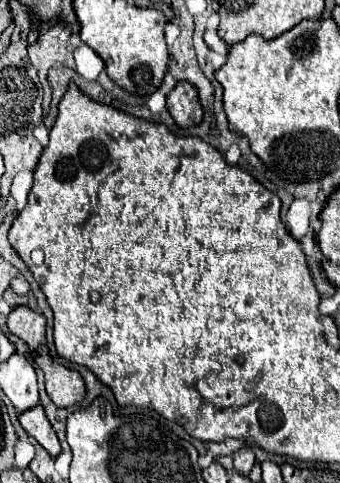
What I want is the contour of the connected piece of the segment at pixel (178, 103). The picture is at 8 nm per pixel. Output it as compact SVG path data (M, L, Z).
M177 82L175 88L167 94L167 108L177 122L177 126L187 128L195 126L203 120L203 108L199 102L199 94L191 82Z

